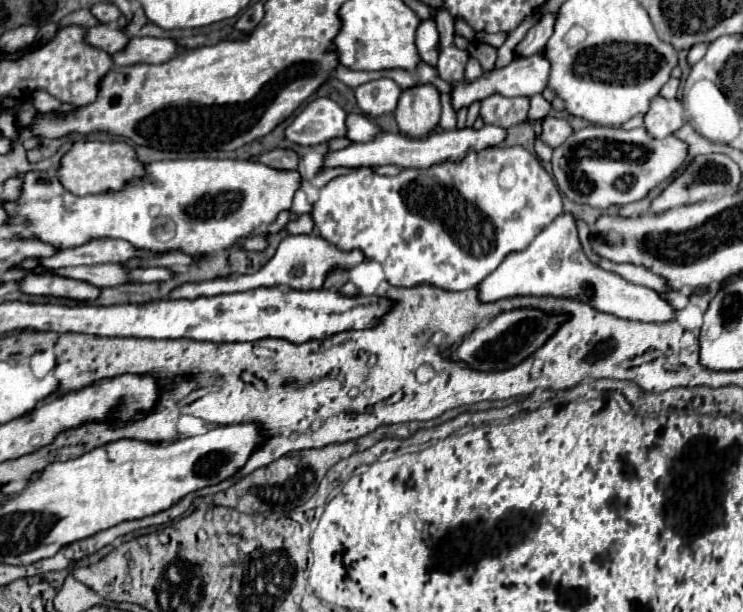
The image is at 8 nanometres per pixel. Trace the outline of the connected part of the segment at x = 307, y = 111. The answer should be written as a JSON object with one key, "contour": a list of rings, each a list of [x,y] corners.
{"contour":[[[330,98],[310,102],[286,128],[286,138],[300,146],[324,144],[346,136],[346,112]]]}

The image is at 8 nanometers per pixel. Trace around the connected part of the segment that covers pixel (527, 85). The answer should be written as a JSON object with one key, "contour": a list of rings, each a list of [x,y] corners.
{"contour":[[[536,52],[536,56],[516,58],[506,68],[484,72],[476,82],[464,84],[458,82],[452,90],[452,106],[454,110],[460,110],[462,106],[470,106],[474,100],[484,100],[490,94],[504,94],[504,96],[534,96],[540,94],[548,86],[548,60],[544,60],[544,52]]]}

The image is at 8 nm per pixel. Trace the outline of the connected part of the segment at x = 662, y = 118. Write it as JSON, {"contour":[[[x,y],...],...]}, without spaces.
{"contour":[[[656,96],[650,104],[650,110],[644,116],[644,126],[650,132],[650,136],[656,136],[656,138],[666,138],[666,136],[674,134],[676,130],[680,130],[684,126],[684,104],[678,98],[668,100],[668,98]]]}

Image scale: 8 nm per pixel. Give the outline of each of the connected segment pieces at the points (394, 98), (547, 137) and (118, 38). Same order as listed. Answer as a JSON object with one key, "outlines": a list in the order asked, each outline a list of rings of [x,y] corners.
{"outlines":[[[[378,78],[356,88],[356,102],[368,116],[382,116],[394,112],[400,96],[400,86],[390,78]]],[[[548,116],[544,118],[542,122],[542,140],[552,146],[552,148],[558,148],[570,134],[574,132],[574,128],[564,120],[564,118],[554,118],[554,116]]],[[[102,24],[102,26],[90,28],[88,34],[86,34],[86,40],[88,40],[88,44],[92,44],[96,48],[102,48],[108,54],[116,54],[116,52],[120,52],[120,50],[124,50],[128,46],[130,38],[120,28]]]]}

